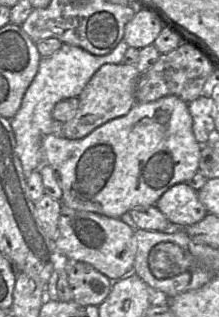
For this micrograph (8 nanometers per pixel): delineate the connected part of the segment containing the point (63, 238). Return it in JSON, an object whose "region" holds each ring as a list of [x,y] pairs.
{"region":[[[63,207],[58,221],[55,248],[72,262],[82,261],[109,277],[113,282],[134,271],[135,230],[120,218]]]}

